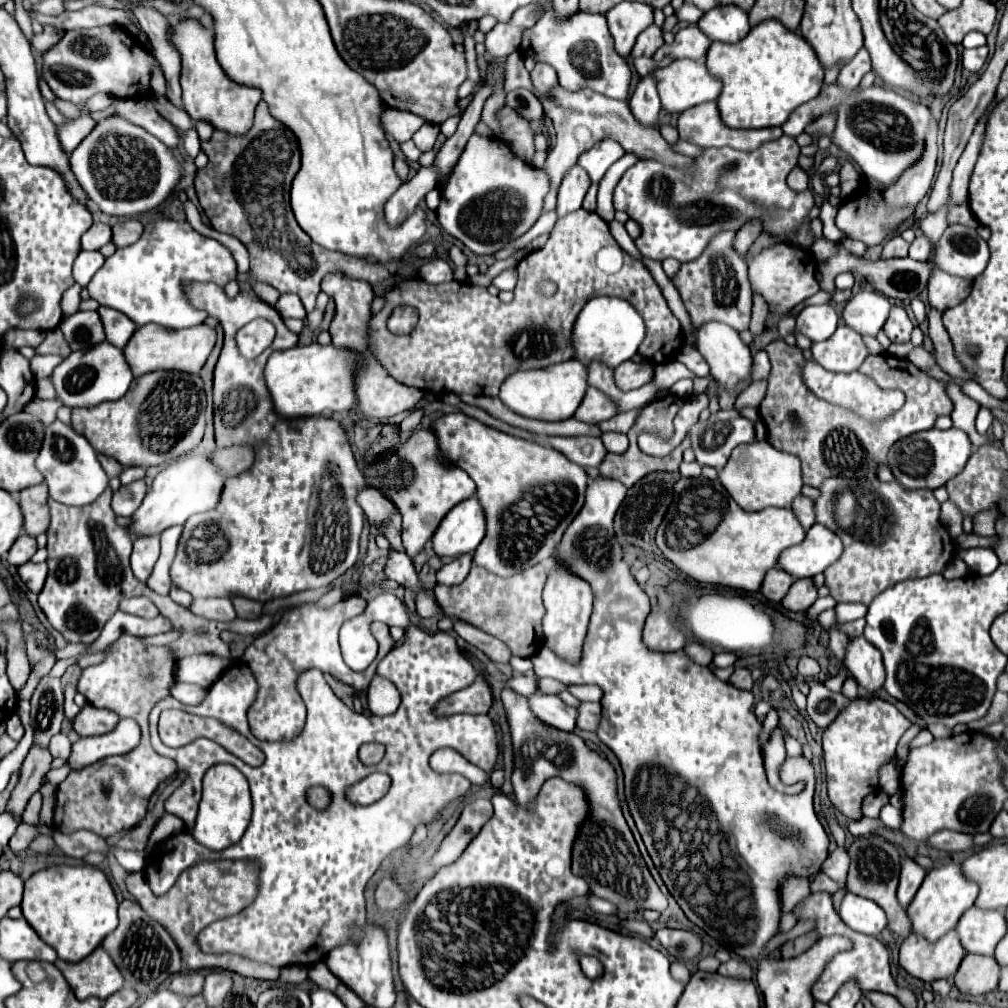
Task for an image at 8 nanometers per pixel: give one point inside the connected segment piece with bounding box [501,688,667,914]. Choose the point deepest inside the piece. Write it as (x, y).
(604, 853)

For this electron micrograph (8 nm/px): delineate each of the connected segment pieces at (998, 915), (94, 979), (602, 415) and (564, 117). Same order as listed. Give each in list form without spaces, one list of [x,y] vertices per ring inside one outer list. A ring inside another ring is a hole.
[[[969,908],[957,924],[959,940],[967,952],[993,954],[995,946],[1007,932],[1007,920],[1003,910],[981,910]]]
[[[101,946],[77,964],[57,960],[55,966],[63,972],[79,1000],[85,1000],[89,996],[105,1000],[107,996],[121,990],[125,984],[119,968]]]
[[[589,388],[585,400],[581,402],[581,408],[577,408],[575,412],[575,418],[587,424],[599,424],[617,414],[619,414],[619,404],[613,398],[599,392],[597,388]]]
[[[559,86],[557,92],[553,92],[553,96],[549,96],[549,100],[541,100],[541,104],[543,104],[545,116],[553,120],[553,126],[557,132],[555,148],[549,150],[549,156],[547,156],[545,168],[543,168],[545,174],[549,176],[549,182],[551,182],[551,190],[545,196],[543,214],[547,214],[549,210],[555,210],[557,190],[561,186],[561,180],[567,174],[567,170],[571,170],[577,164],[577,156],[581,156],[585,150],[589,150],[591,146],[595,146],[597,142],[601,142],[605,138],[619,142],[625,152],[633,152],[639,158],[655,158],[655,160],[661,160],[663,164],[673,164],[673,166],[689,164],[687,156],[681,156],[681,154],[671,150],[671,146],[663,140],[663,136],[659,134],[657,128],[643,128],[633,118],[627,102],[609,100],[609,98],[595,94],[595,92],[589,92],[589,90],[565,92]]]

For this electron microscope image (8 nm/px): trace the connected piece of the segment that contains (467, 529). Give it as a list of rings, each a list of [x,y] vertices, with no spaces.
[[[475,496],[459,502],[439,524],[431,540],[437,556],[457,558],[475,552],[485,536],[485,526],[485,510]]]

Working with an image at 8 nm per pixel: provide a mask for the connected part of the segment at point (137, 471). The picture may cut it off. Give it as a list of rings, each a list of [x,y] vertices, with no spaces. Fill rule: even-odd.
[[[125,468],[125,470],[121,472],[119,480],[121,480],[121,484],[131,484],[131,482],[143,478],[143,476],[145,476],[145,470],[143,470],[143,468]]]

